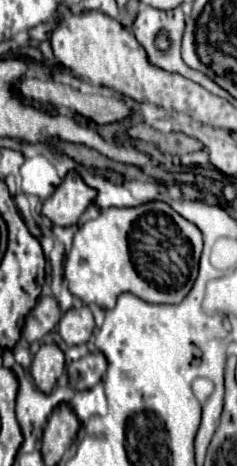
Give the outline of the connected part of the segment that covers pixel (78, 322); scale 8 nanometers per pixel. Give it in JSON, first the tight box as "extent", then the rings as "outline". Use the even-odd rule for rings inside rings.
{"extent":[58,306,94,346],"outline":[[[88,306],[70,308],[58,324],[58,334],[68,346],[86,344],[92,332],[94,332],[94,316]]]}

